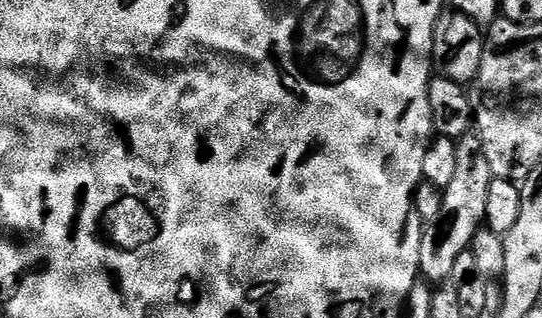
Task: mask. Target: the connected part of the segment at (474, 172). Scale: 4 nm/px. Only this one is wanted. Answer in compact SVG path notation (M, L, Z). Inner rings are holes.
M464 138L457 144L457 166L453 170L453 182L449 182L447 188L442 189L443 201L441 202L441 214L437 214L437 222L427 224L423 228L421 238L421 258L419 259L419 271L422 279L428 282L447 282L451 280L453 266L457 263L457 254L468 251L473 242L473 234L477 234L485 224L485 201L489 195L489 182L493 179L485 158L477 151L474 139Z

